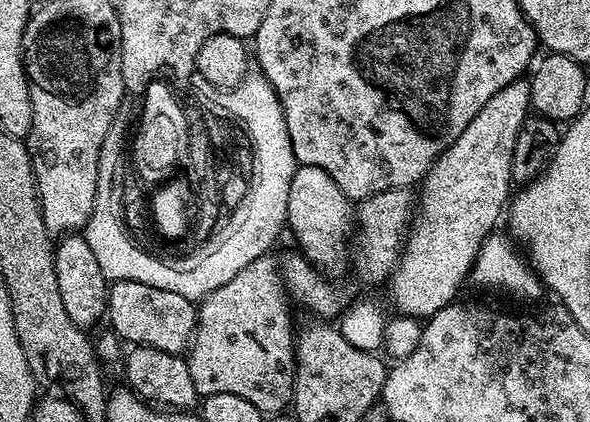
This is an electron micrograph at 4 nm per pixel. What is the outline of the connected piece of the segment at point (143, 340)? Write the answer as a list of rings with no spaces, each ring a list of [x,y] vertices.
[[[113,281],[108,287],[108,312],[106,314],[106,321],[111,332],[115,333],[121,342],[127,343],[129,346],[135,347],[137,345],[148,345],[152,349],[158,351],[166,351],[167,353],[183,354],[189,348],[192,340],[192,334],[196,332],[196,310],[197,306],[190,300],[186,299],[186,295],[177,295],[175,291],[162,291],[162,287],[149,287],[146,283],[134,283],[133,281]]]

